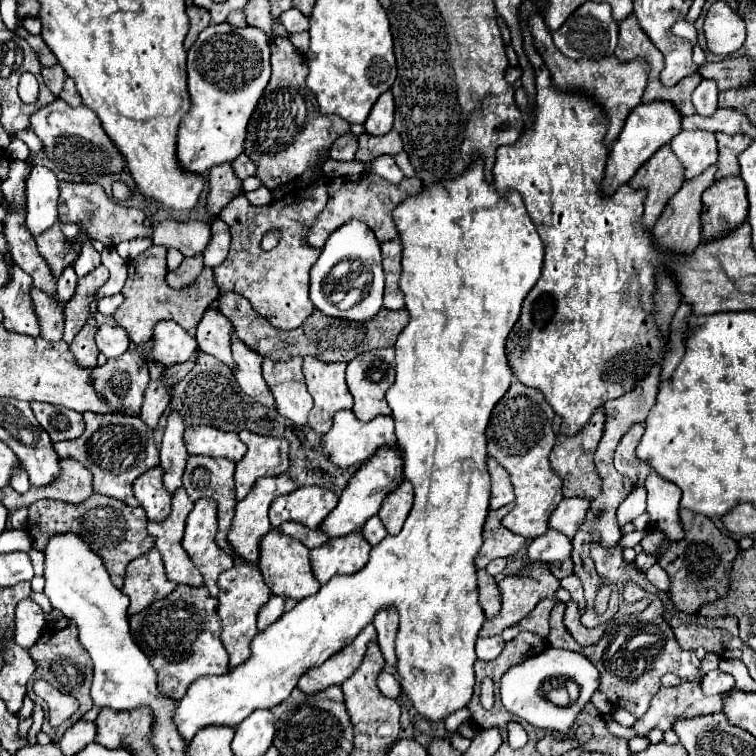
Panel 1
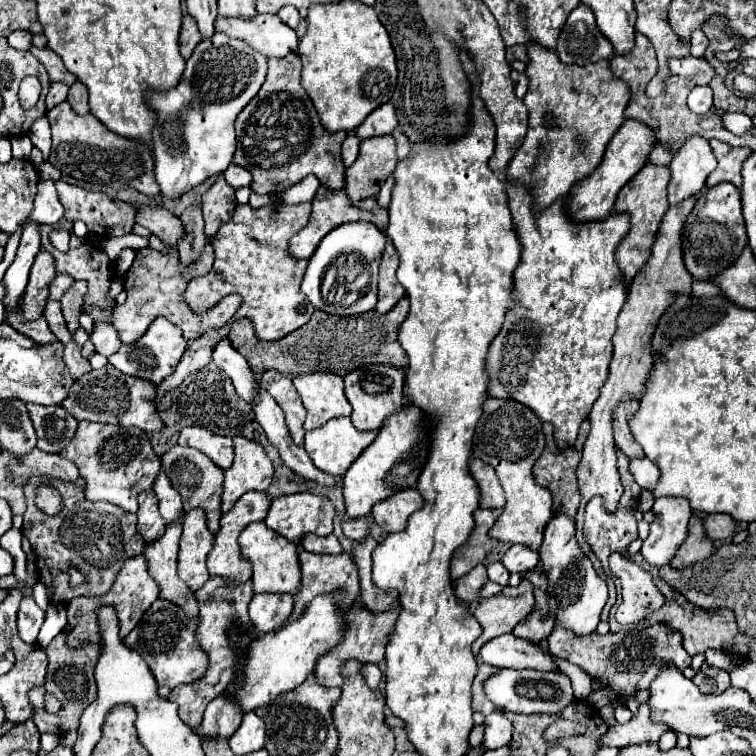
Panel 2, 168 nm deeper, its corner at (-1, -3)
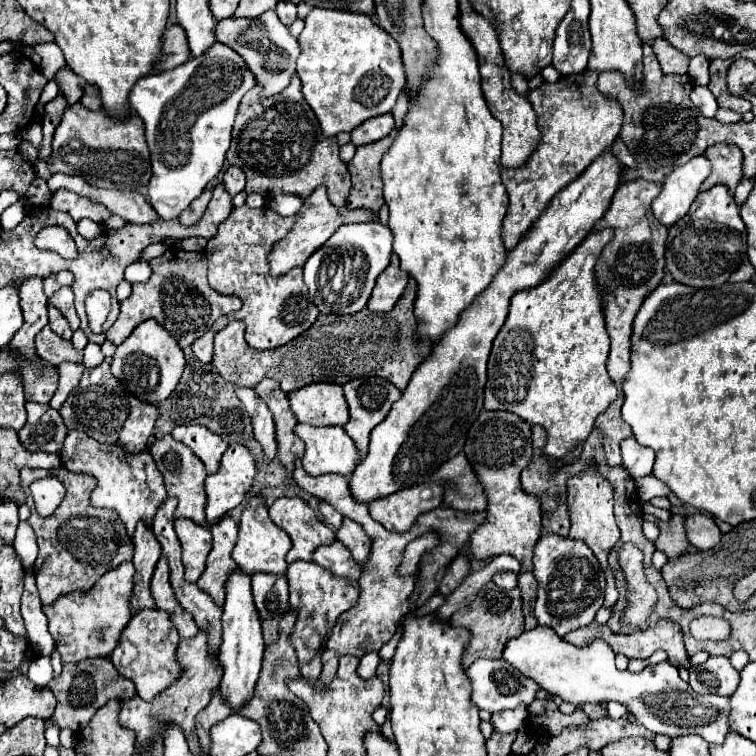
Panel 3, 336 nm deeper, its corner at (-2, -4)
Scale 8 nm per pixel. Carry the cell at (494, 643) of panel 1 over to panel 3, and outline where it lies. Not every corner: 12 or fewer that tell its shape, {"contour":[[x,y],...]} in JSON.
{"contour":[[536,627],[502,659],[568,703],[624,703],[654,733],[722,745],[730,697],[668,661],[618,671]]}

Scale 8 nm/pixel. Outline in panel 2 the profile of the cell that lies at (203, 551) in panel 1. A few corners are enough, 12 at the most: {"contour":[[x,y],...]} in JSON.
{"contour":[[205,512],[185,514],[177,572],[195,592],[209,580]]}

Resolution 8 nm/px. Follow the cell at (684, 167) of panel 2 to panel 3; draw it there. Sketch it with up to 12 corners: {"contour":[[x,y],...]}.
{"contour":[[696,155],[666,177],[652,211],[670,227],[688,213],[710,159]]}

